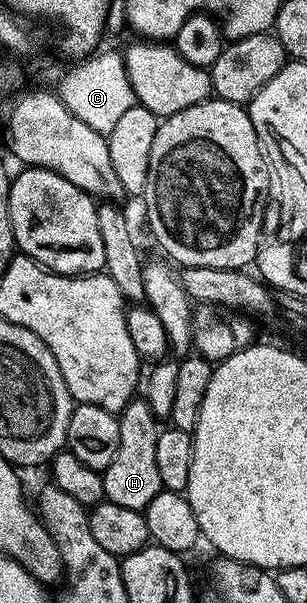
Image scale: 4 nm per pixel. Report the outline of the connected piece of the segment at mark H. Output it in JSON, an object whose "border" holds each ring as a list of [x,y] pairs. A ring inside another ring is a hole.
{"border":[[[133,399],[118,414],[121,427],[121,443],[117,443],[117,455],[113,463],[102,470],[103,496],[117,503],[117,507],[129,507],[146,511],[149,503],[164,492],[161,475],[157,472],[157,435],[161,428],[160,418],[153,415],[146,399]]]}

